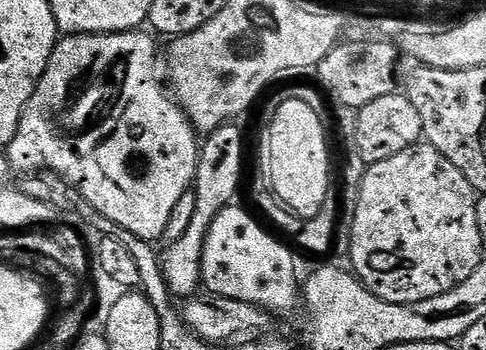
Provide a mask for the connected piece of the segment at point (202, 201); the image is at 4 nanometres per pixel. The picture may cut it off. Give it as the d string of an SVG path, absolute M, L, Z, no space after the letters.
M236 124L219 126L205 138L208 139L203 139L200 147L196 180L191 191L194 196L194 217L191 218L190 225L181 239L163 247L164 259L160 262L160 270L164 273L164 282L168 285L169 292L177 294L178 297L184 298L183 300L191 299L201 289L200 265L210 224L214 224L218 215L237 201L240 177L244 174L244 134Z

